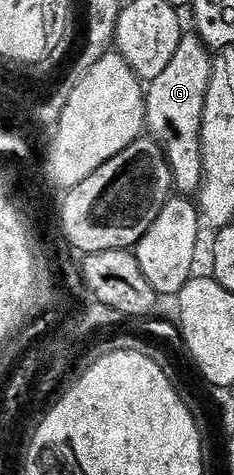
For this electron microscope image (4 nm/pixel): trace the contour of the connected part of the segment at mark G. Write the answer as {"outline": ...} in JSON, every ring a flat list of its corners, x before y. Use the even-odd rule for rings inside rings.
{"outline":[[184,34,172,62,160,78,149,81,145,89,146,126,149,139,162,147,170,167,173,187,181,195,190,198,202,187,202,119,204,102,208,94,210,79,214,73,211,49,206,47,197,34]]}

